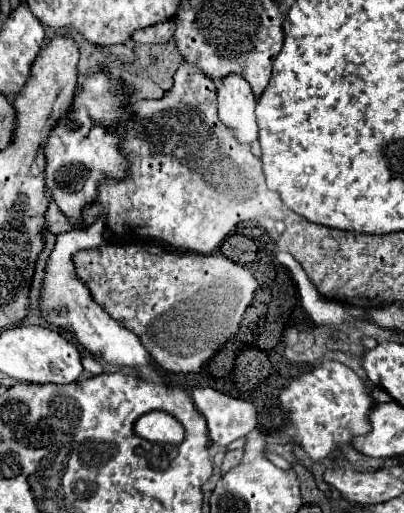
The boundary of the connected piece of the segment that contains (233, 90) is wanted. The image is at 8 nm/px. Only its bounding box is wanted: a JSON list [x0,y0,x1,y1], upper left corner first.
[217,75,259,145]

